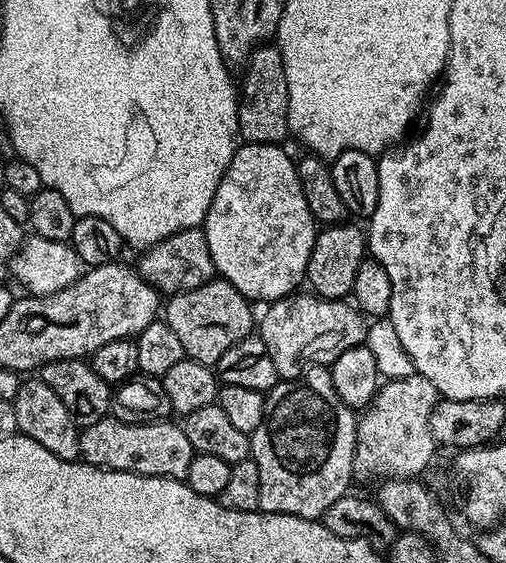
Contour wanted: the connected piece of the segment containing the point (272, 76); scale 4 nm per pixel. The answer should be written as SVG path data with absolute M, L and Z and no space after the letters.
M264 43L245 62L247 74L239 93L239 133L246 144L283 145L291 133L289 87L285 79L285 63L278 44Z

